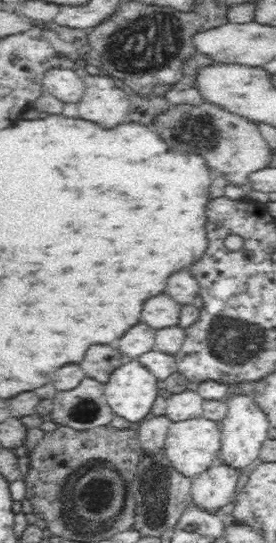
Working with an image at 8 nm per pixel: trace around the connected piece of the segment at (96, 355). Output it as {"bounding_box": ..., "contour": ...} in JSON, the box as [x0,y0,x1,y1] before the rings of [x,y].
{"bounding_box":[80,344,128,384],"contour":[[[94,344],[86,352],[86,358],[80,362],[80,368],[86,377],[90,377],[97,382],[106,384],[110,373],[118,368],[128,358],[122,358],[122,354],[116,348],[110,348],[106,344]]]}

